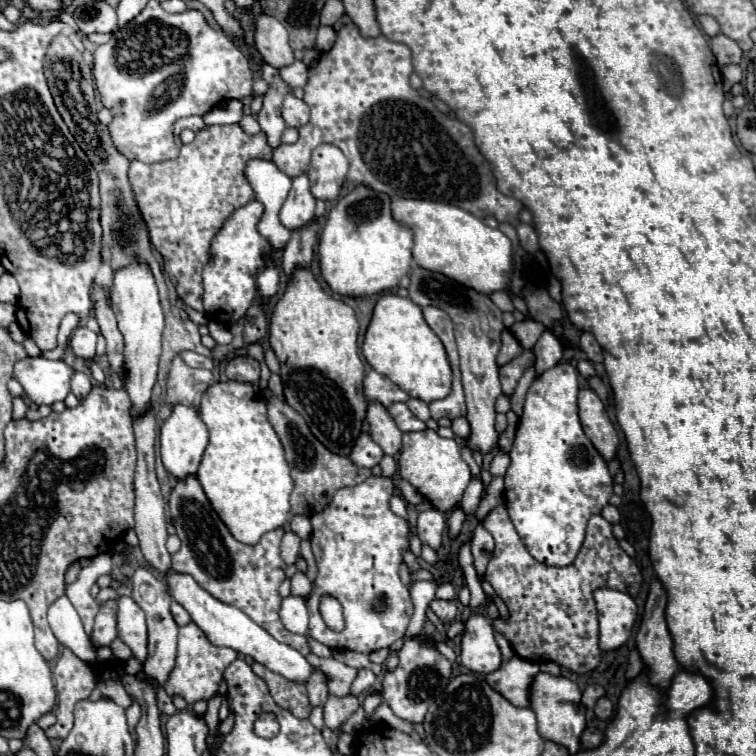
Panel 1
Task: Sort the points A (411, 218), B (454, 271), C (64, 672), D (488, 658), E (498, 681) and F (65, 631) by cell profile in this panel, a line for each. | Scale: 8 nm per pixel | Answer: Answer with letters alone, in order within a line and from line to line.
A B
C
D
E
F

